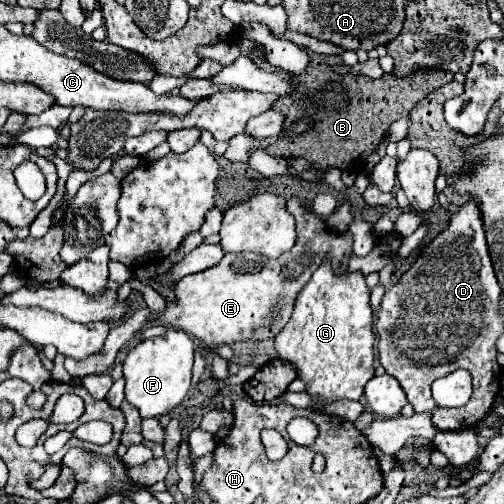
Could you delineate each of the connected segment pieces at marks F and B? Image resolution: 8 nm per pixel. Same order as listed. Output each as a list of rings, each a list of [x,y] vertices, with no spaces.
[[[170,328],[160,338],[142,340],[128,352],[124,360],[126,400],[138,408],[140,418],[158,418],[162,414],[170,414],[184,400],[192,380],[194,352],[194,340],[176,328]]]
[[[312,52],[308,54],[310,66],[296,76],[296,90],[292,94],[280,96],[274,110],[286,116],[286,124],[296,122],[296,118],[304,118],[304,114],[316,114],[316,118],[320,118],[320,126],[316,126],[316,130],[310,130],[308,134],[302,134],[300,138],[282,138],[280,142],[268,146],[266,152],[276,158],[300,156],[318,170],[364,170],[366,158],[376,152],[390,124],[400,118],[408,118],[412,106],[416,106],[420,98],[454,80],[454,74],[442,68],[422,68],[404,78],[398,78],[394,74],[384,74],[378,80],[352,74],[338,76],[332,70],[332,64],[342,64],[338,56],[320,56]]]

